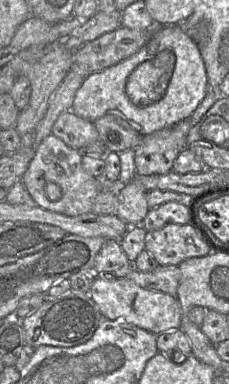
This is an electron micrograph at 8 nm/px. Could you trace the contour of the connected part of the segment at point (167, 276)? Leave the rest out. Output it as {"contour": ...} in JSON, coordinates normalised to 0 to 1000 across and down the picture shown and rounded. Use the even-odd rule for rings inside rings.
{"contour":[[[769,690],[690,693],[655,708],[620,708],[585,695],[546,721],[616,750],[699,758],[764,771],[786,734],[786,703]]]}

